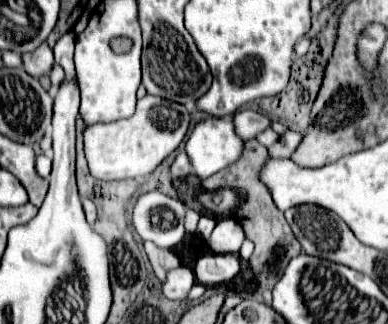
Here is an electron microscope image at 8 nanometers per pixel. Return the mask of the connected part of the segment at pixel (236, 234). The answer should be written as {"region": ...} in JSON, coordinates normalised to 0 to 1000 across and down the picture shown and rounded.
{"region":[[[577,673],[557,691],[552,716],[536,735],[536,759],[557,784],[608,784],[629,747],[629,710],[608,691],[603,673]]]}

